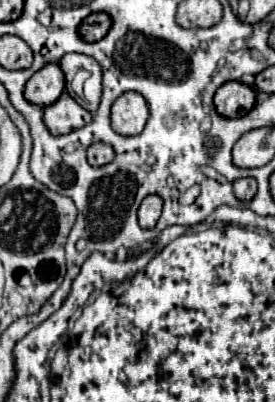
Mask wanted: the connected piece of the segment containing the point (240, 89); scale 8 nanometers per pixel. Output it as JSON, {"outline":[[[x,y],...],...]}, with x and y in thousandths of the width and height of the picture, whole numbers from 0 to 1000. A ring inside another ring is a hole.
{"outline":[[[865,201],[815,206],[778,236],[778,266],[807,291],[880,291],[931,261],[931,221]]]}

